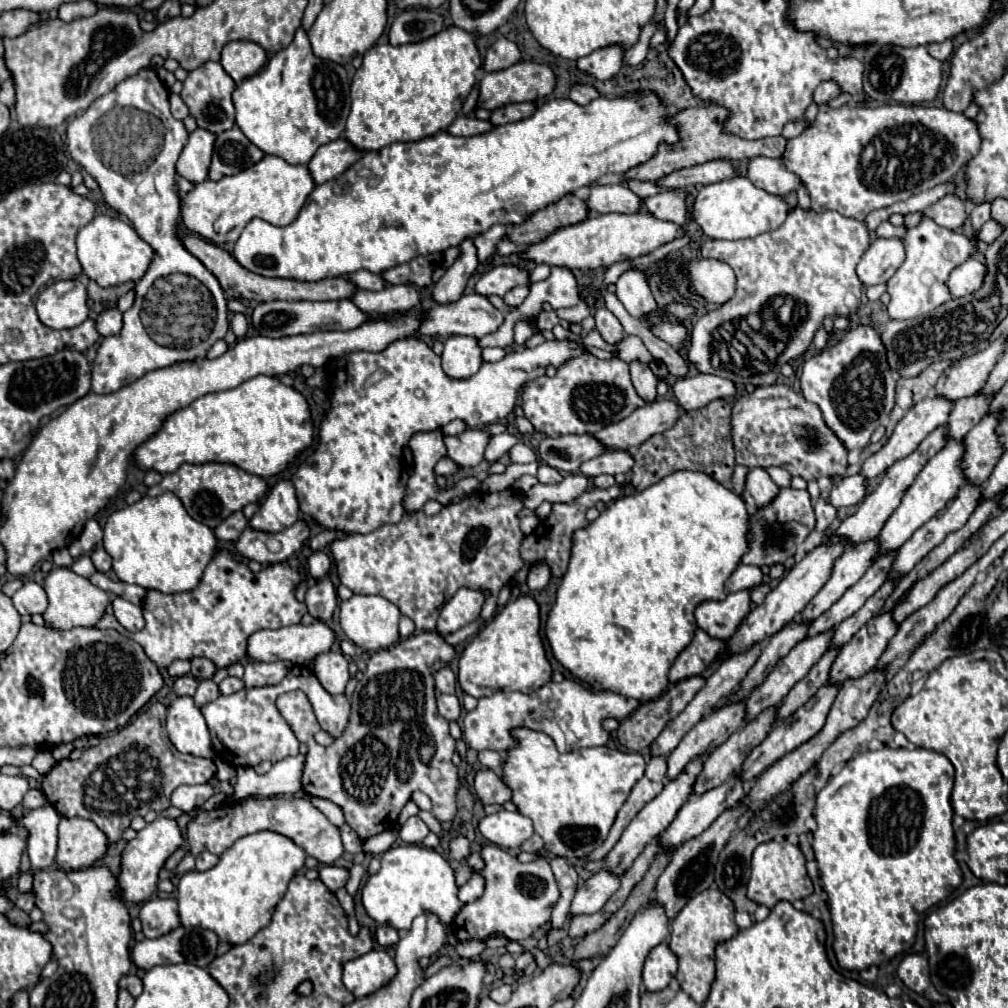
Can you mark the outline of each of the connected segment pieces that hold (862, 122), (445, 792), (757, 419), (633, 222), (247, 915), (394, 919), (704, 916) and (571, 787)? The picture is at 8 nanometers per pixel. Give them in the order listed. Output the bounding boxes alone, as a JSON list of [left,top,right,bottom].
[[783,104,979,220],[303,632,459,842],[731,384,849,482],[519,212,683,270],[177,832,305,946],[361,844,463,930],[669,888,739,1004],[501,728,645,864]]

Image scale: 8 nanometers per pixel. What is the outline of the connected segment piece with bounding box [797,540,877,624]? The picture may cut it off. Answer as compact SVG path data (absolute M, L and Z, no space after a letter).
M865 542L859 544L853 550L843 552L831 570L831 578L823 584L823 588L817 592L817 596L803 608L797 622L809 624L815 618L819 618L823 612L827 612L871 566L871 558L877 554L877 542Z

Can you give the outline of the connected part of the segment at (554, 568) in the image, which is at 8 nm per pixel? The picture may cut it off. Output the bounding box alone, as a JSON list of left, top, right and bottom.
[511,484,623,586]

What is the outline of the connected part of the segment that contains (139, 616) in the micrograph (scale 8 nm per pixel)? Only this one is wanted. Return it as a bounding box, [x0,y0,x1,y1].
[112,596,145,632]

